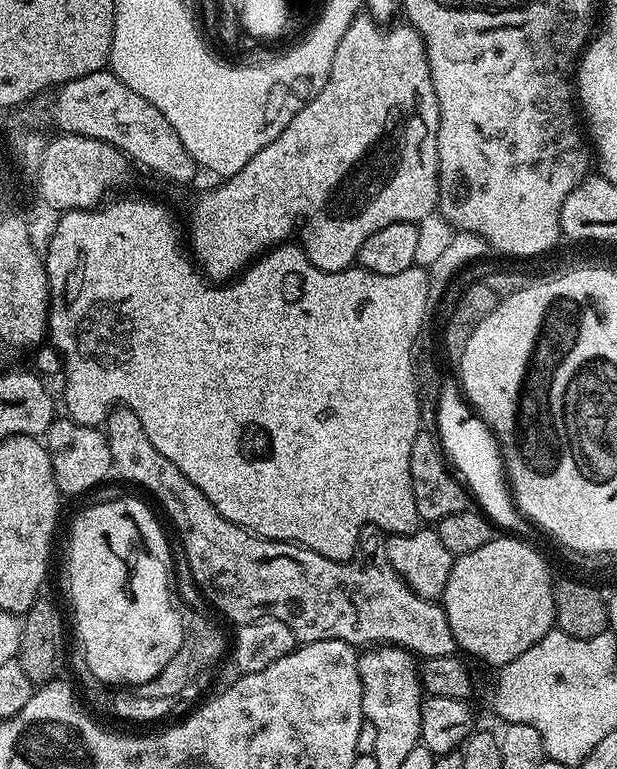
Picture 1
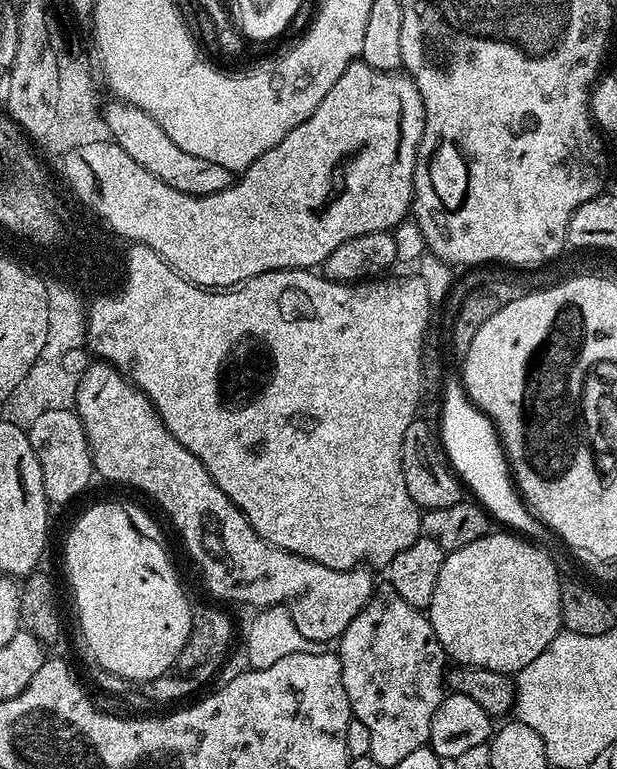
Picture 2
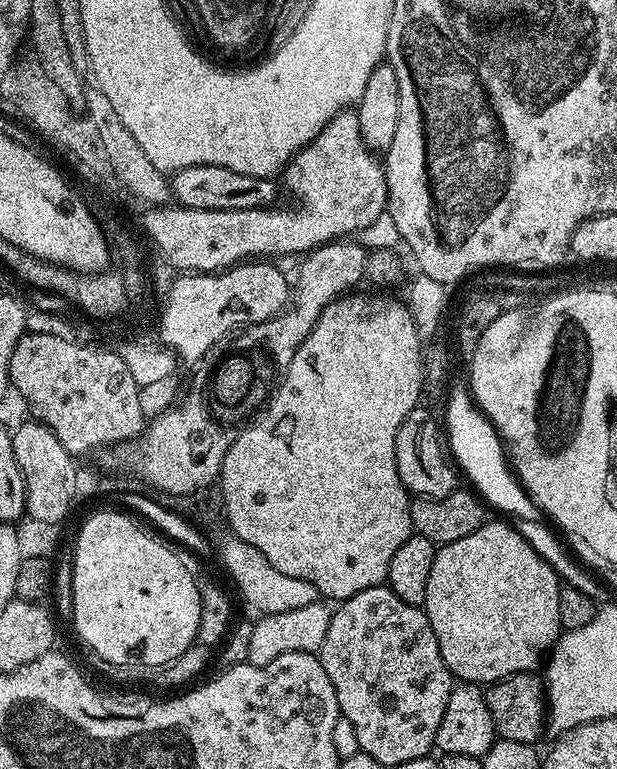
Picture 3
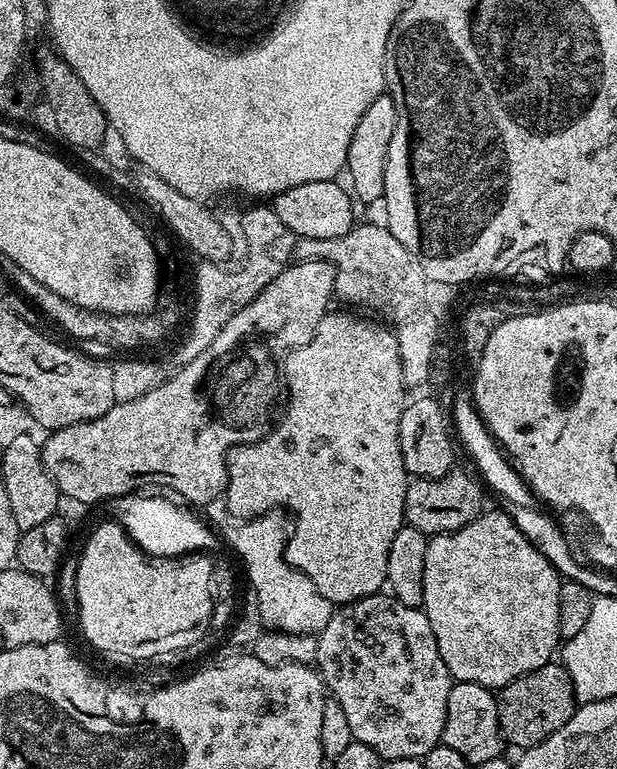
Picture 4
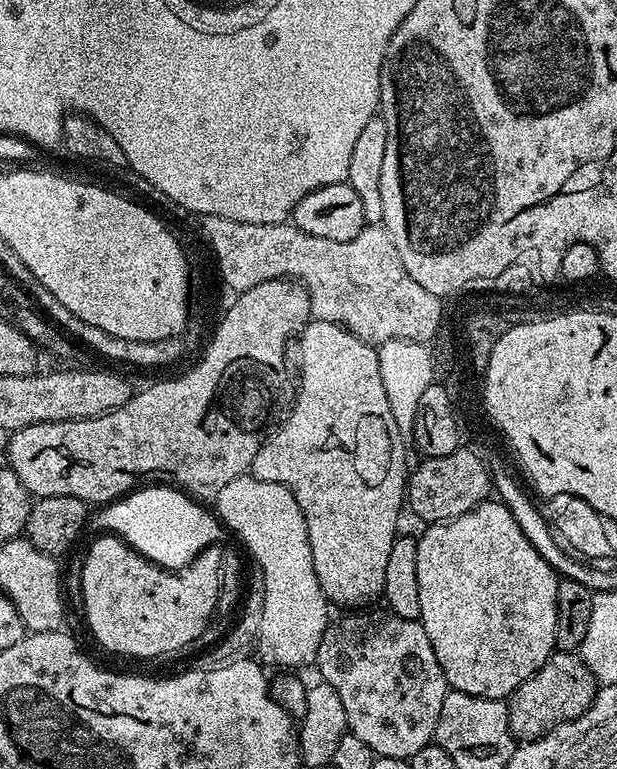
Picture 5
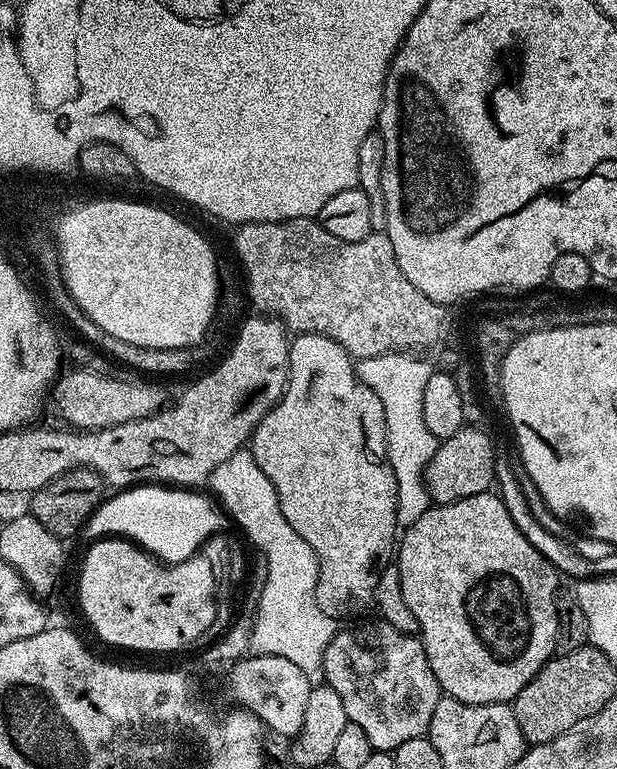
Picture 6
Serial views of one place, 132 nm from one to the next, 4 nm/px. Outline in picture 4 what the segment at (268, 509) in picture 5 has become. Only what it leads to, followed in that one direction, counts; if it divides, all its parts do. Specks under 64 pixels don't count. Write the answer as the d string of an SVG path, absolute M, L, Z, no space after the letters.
M213 502L207 505L206 512L216 519L215 527L224 528L222 540L229 544L240 555L244 563L244 572L248 575L251 591L258 594L258 610L260 617L269 629L285 632L287 635L315 637L330 622L334 605L296 568L291 568L284 558L286 543L286 524L283 515L269 514L251 520L238 522L237 517L228 511L223 503Z

